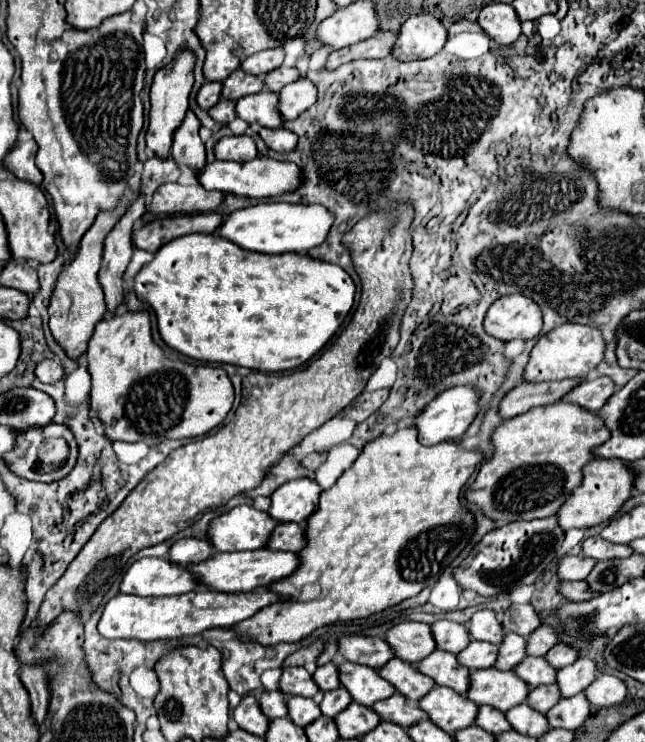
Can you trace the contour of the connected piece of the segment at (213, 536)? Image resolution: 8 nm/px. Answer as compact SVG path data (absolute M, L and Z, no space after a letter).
M236 506L212 520L208 540L218 552L266 548L268 538L278 522L254 506Z

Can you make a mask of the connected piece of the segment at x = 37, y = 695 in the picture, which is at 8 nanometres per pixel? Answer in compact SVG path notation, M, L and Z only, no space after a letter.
M22 666L20 680L30 696L30 718L40 726L48 710L48 674L44 666Z

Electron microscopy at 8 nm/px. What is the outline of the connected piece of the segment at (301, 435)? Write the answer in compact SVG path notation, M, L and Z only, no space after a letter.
M404 206L392 214L364 216L344 236L344 246L350 248L362 280L362 296L352 322L306 370L284 376L250 372L242 380L242 402L234 420L212 436L172 450L172 454L128 494L120 510L98 526L96 534L72 560L64 576L48 590L36 626L52 624L62 612L74 612L78 616L96 612L104 594L112 588L114 580L124 574L128 560L138 550L172 538L192 526L198 514L220 508L232 496L260 486L282 456L344 410L364 390L372 372L396 348L400 322L412 298L414 282L408 268L412 256L412 212L414 210Z

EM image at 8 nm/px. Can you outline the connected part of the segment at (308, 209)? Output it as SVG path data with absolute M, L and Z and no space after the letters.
M270 202L270 204L256 204L250 208L242 208L230 214L222 228L220 236L236 242L238 246L254 252L266 254L280 254L280 252L302 252L320 246L334 222L334 214L320 204L286 204L286 202Z

